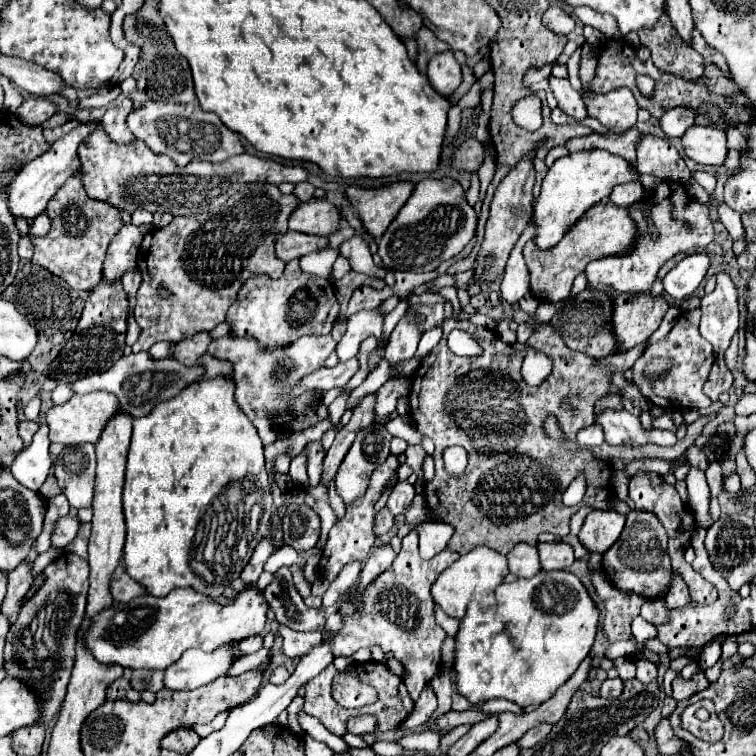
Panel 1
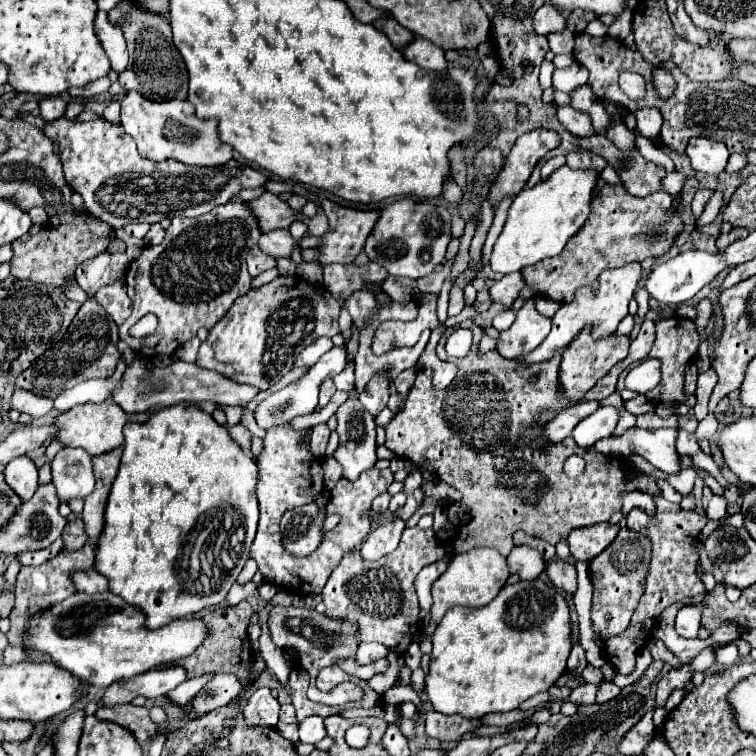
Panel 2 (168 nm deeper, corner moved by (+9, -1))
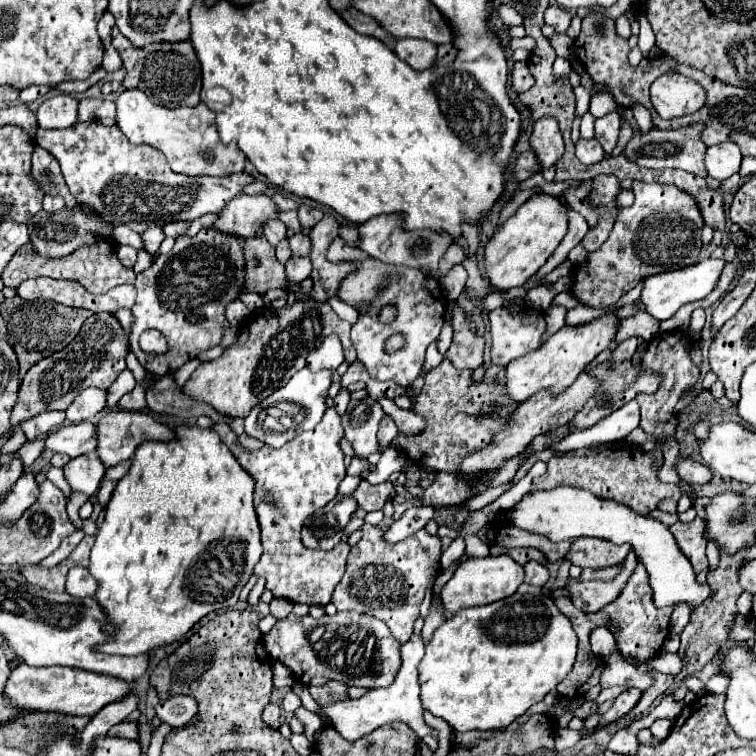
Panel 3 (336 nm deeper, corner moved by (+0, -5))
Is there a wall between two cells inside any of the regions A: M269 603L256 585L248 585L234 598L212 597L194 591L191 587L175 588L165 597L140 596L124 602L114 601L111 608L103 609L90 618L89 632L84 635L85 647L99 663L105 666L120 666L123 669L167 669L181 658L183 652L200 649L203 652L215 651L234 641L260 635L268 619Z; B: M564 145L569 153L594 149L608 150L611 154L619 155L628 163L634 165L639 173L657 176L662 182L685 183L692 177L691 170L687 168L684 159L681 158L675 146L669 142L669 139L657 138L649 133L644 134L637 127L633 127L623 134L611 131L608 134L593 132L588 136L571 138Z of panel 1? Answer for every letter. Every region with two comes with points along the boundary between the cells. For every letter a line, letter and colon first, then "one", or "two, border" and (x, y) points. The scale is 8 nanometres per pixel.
A: one
B: two, border (644, 134), (636, 145), (635, 165)

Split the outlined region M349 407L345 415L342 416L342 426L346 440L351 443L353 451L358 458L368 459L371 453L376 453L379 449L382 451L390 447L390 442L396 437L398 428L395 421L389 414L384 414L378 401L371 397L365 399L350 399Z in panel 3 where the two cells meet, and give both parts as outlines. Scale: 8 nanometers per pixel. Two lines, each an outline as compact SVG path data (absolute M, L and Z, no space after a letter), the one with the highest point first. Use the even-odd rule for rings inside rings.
M371 397L350 399L349 407L342 416L342 426L346 440L351 443L358 458L368 459L379 448L378 426L384 411L378 401Z
M384 414L378 426L377 438L379 440L379 448L383 451L390 447L390 442L396 437L398 428L395 421L389 414Z

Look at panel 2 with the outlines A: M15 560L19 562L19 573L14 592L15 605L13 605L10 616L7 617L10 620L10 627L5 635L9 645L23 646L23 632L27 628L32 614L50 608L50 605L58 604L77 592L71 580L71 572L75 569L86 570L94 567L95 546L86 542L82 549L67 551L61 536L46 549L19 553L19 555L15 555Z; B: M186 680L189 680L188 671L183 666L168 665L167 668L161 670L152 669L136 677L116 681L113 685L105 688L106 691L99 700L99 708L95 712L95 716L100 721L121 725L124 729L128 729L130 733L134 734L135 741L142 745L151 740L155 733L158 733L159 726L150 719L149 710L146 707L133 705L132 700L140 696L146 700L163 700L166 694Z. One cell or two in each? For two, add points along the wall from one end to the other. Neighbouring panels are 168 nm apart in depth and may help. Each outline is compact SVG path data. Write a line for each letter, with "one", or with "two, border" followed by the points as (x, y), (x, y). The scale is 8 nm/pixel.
A: two, border (64, 548), (37, 565), (19, 566)
B: two, border (131, 703), (117, 704), (111, 707), (102, 706), (99, 708)

